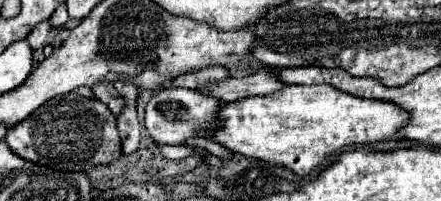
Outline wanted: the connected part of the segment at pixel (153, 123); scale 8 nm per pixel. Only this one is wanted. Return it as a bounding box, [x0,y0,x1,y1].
[144,89,224,145]

